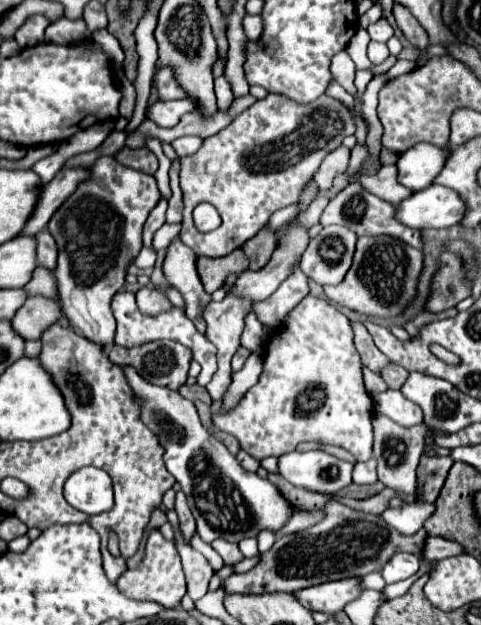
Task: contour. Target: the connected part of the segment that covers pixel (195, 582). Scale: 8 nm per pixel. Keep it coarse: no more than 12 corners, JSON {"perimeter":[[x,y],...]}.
{"perimeter":[[174,510],[166,516],[176,532],[176,546],[196,602],[208,592],[214,570],[200,552],[184,544]]}

